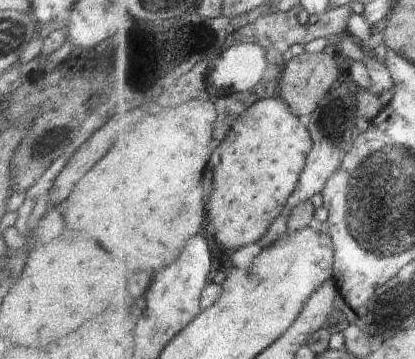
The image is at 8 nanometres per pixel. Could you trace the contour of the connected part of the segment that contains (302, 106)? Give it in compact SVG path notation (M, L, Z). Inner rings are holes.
M304 52L300 56L295 56L283 76L283 91L280 95L289 103L295 115L307 117L313 111L317 111L319 104L329 93L340 78L339 60L333 54L323 52L310 53Z

